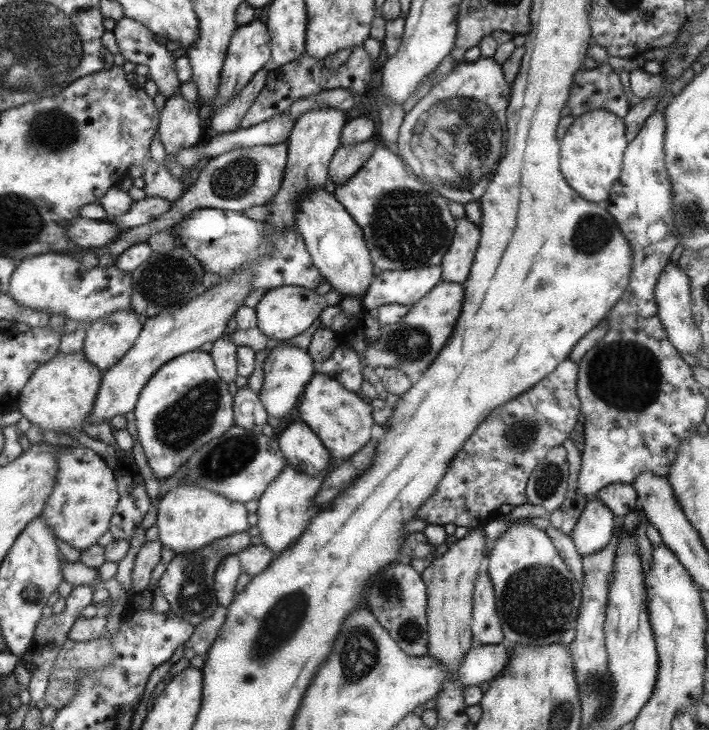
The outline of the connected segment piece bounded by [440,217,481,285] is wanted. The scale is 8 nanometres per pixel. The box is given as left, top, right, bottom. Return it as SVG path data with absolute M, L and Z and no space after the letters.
M466 217L458 219L457 237L440 264L443 270L442 280L462 285L469 280L469 272L473 268L480 240L480 226L468 221Z

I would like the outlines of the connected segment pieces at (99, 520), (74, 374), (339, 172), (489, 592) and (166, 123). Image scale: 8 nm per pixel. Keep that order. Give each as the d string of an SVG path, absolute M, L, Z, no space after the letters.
M81 445L63 448L57 462L57 482L40 517L46 519L50 531L60 540L79 551L86 550L110 528L110 518L114 517L120 498L116 470L111 470L96 452Z
M84 351L70 354L56 354L54 358L39 366L20 392L18 398L19 412L31 424L38 425L48 432L58 435L69 430L85 430L86 421L101 391L103 373L88 361Z
M365 140L350 146L341 145L330 161L330 180L338 186L350 179L364 166L372 156L379 142Z
M487 572L477 577L476 592L473 594L472 633L477 644L497 645L505 640L493 581Z
M176 93L165 100L161 112L160 140L165 152L173 155L182 149L194 146L202 136L202 120L198 108L190 104L182 93Z

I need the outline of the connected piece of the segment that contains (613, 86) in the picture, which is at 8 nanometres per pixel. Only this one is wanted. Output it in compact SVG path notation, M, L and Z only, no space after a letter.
M607 63L587 70L583 66L574 77L568 102L573 117L593 110L610 110L625 118L632 108L620 83L620 75Z

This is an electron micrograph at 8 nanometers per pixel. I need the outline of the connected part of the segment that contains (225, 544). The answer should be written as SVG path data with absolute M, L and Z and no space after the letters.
M236 533L230 537L219 538L212 545L205 546L200 550L176 554L166 565L161 579L159 580L158 592L169 602L170 612L174 613L179 620L187 621L194 627L202 624L210 618L219 607L215 595L214 576L218 565L232 554L240 554L251 545L250 533Z

